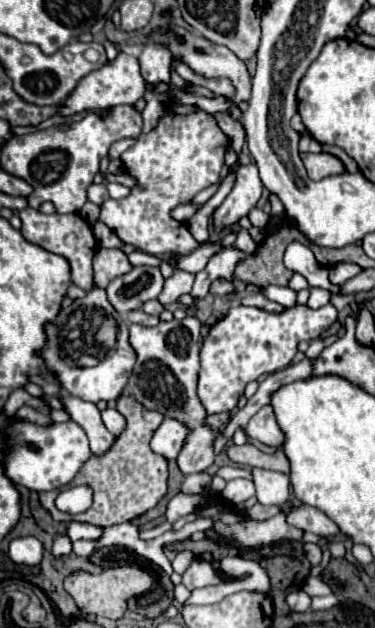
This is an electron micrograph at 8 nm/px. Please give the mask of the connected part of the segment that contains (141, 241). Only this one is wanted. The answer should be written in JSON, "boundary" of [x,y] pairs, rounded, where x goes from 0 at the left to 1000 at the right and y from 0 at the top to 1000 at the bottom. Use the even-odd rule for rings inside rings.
{"boundary":[[[453,159],[421,201],[395,213],[368,217],[368,229],[347,232],[325,248],[325,261],[373,296],[352,299],[352,309],[325,318],[283,318],[272,325],[267,350],[299,363],[320,382],[357,395],[411,408],[507,404],[528,395],[496,357],[453,347],[453,334],[469,325],[507,322],[528,306],[571,296],[592,283],[597,242],[613,232],[613,220],[587,207],[571,185],[528,169],[480,166]]]}

